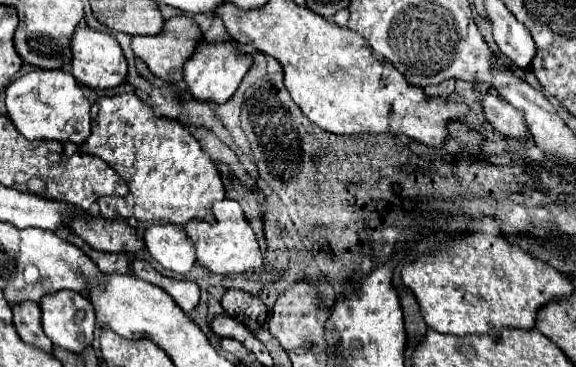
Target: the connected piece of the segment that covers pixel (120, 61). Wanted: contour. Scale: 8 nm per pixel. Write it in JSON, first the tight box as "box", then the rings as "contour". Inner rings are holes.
{"box":[73,28,127,90],"contour":[[[81,28],[73,36],[73,76],[79,84],[89,86],[93,90],[107,90],[119,86],[127,76],[127,60],[119,42],[105,32],[97,32],[91,28]]]}

